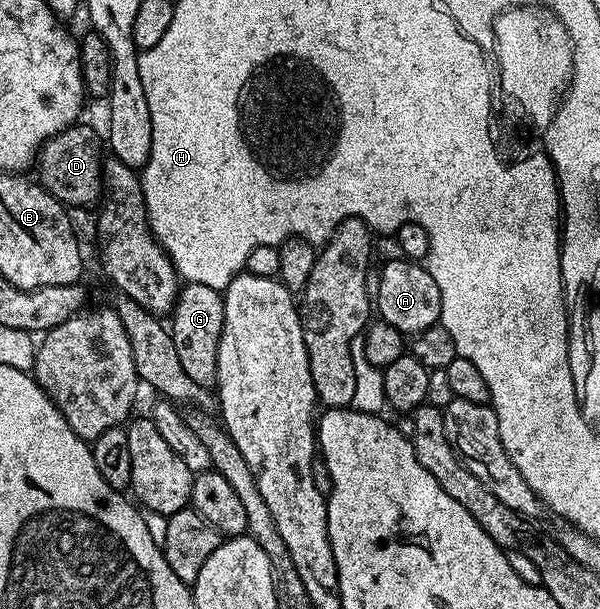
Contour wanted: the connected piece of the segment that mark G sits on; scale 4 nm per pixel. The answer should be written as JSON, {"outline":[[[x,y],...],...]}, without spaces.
{"outline":[[[185,284],[178,291],[177,302],[173,305],[171,313],[171,331],[175,342],[175,354],[179,354],[179,363],[183,365],[184,372],[199,386],[212,389],[217,383],[217,363],[219,362],[219,338],[223,334],[223,310],[225,309],[225,297],[220,291],[211,286],[199,286],[198,284]]]}

